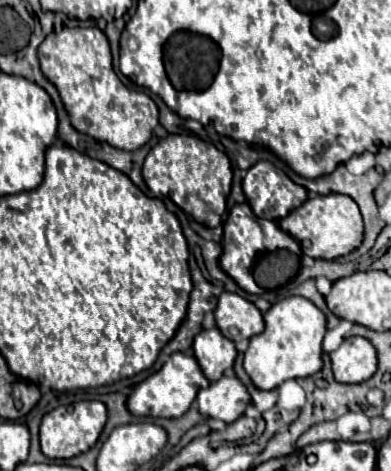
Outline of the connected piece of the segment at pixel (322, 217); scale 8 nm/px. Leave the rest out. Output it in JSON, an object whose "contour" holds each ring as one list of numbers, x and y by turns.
{"contour":[[339,193,313,195,301,207,293,209,285,219,279,221,279,227,293,235,303,249,303,255,313,259,337,259,355,251,363,241,363,219,359,207,353,199]]}

